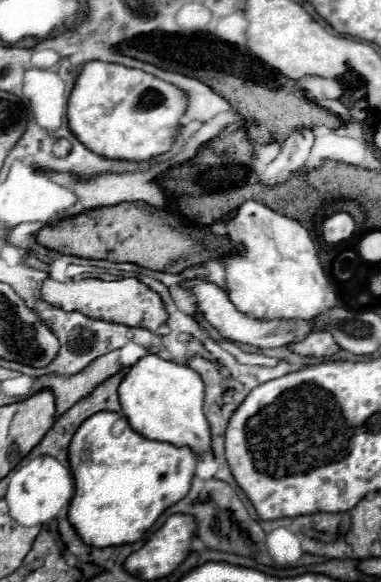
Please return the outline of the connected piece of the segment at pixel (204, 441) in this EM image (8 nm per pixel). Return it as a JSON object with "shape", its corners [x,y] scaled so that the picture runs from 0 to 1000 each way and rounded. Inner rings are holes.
{"shape":[[[412,608],[375,612],[323,649],[312,663],[312,691],[360,746],[470,770],[491,766],[522,787],[554,777],[554,739],[533,711],[533,653],[496,629],[428,619]]]}

